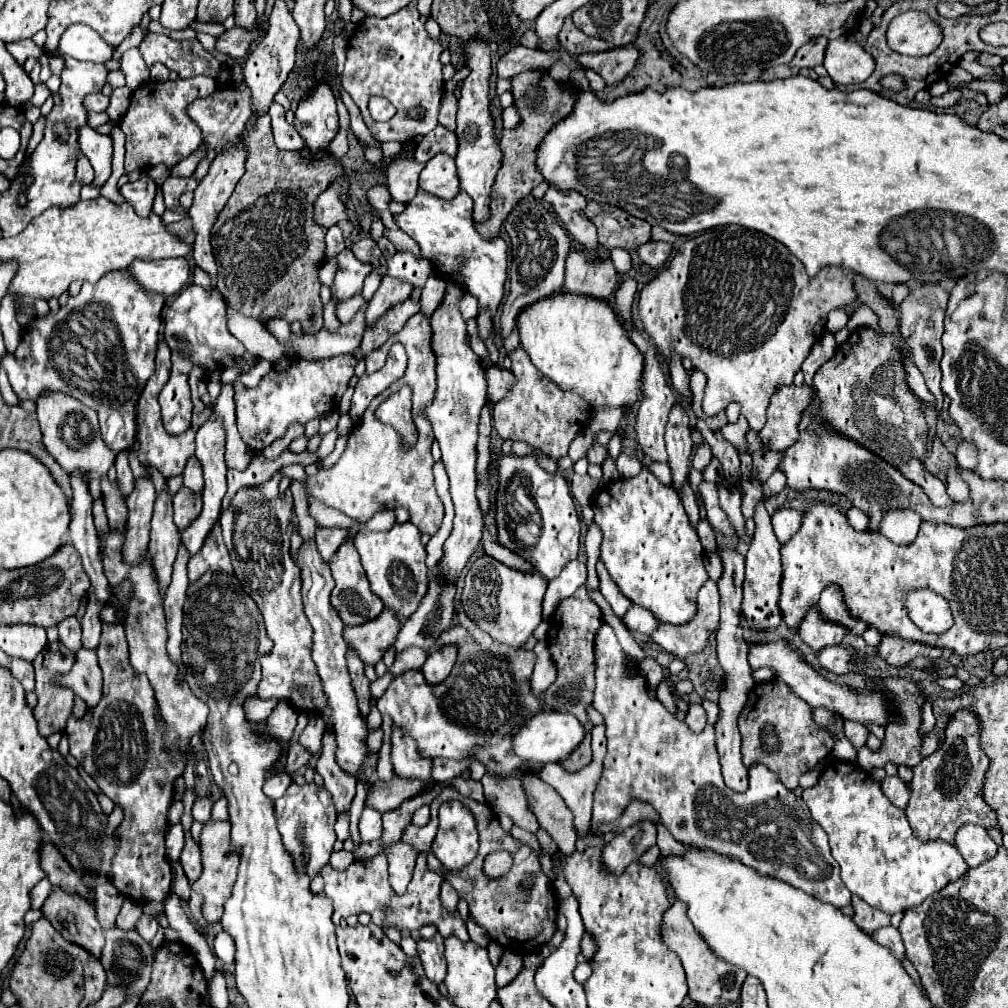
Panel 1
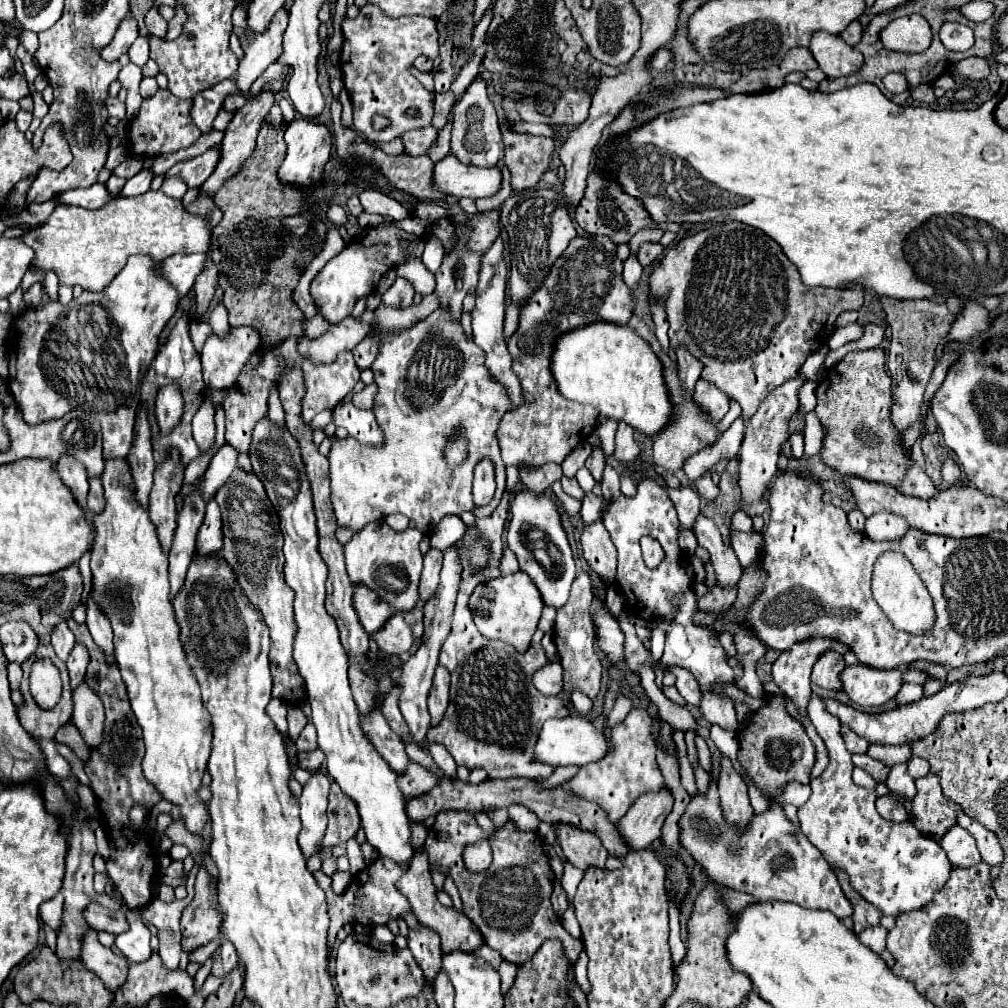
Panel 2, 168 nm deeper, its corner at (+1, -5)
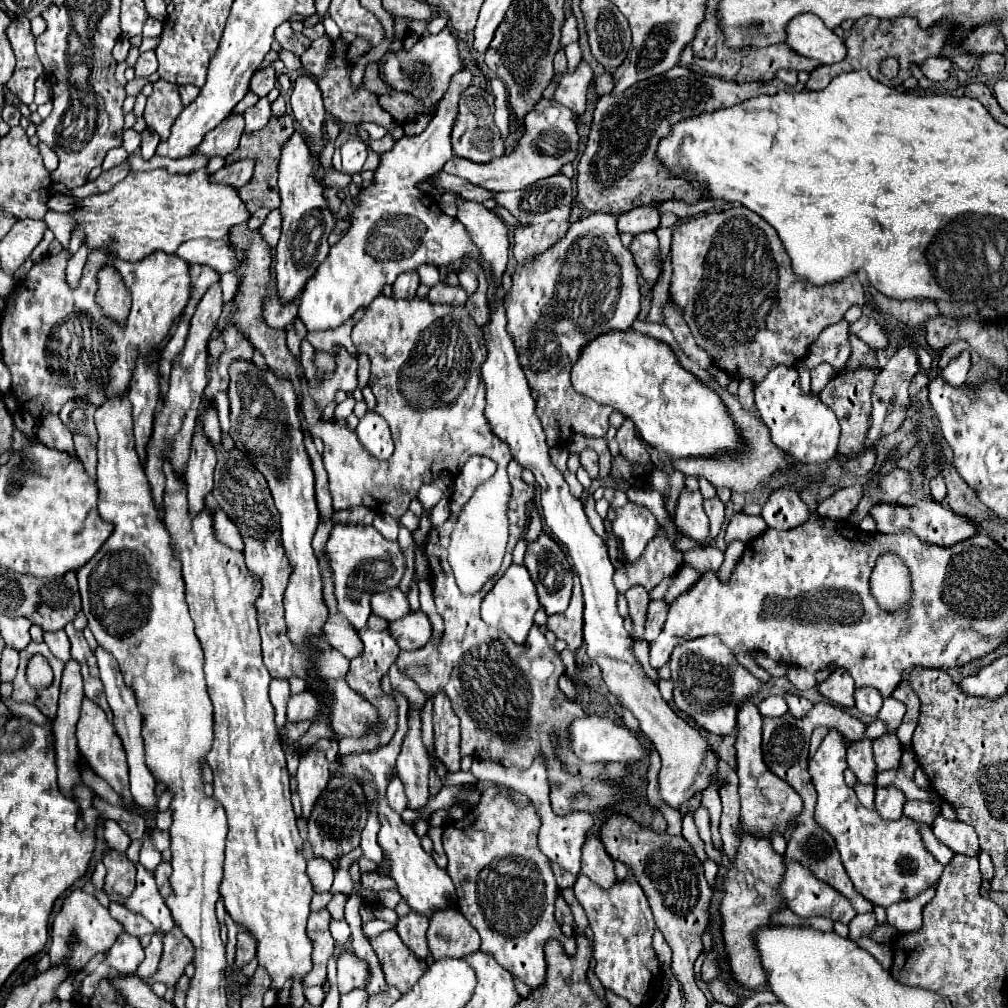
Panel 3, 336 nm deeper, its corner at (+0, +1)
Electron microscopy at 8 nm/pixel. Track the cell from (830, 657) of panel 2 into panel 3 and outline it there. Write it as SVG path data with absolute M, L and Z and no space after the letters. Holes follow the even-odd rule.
M833 671L817 689L825 699L845 707L845 709L851 709L855 705L855 699L853 699L853 693L855 693L855 685L851 681L851 677L847 677L847 673L843 671Z

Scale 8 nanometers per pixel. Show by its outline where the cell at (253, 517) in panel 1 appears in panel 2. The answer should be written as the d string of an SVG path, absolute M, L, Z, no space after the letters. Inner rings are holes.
M242 469L234 471L234 475L228 479L224 487L218 489L214 497L222 511L222 533L224 533L224 545L222 545L222 557L236 573L238 585L242 587L244 595L250 599L250 603L260 609L268 629L270 629L270 669L274 683L278 683L272 689L272 697L280 697L282 693L294 693L292 699L304 703L306 689L304 679L298 673L298 667L292 657L294 649L294 635L298 631L298 625L294 623L294 591L290 591L288 583L282 575L282 531L280 531L280 519L274 511L274 505L270 503L262 481L256 475L244 473Z

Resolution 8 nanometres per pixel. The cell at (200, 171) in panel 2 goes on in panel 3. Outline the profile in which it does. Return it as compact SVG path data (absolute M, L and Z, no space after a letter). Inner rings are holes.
M231 113L223 125L217 125L213 131L209 131L203 139L203 143L199 145L199 149L195 151L197 155L207 155L207 157L227 157L231 155L237 145L239 145L239 137L245 131L245 119L243 113Z

